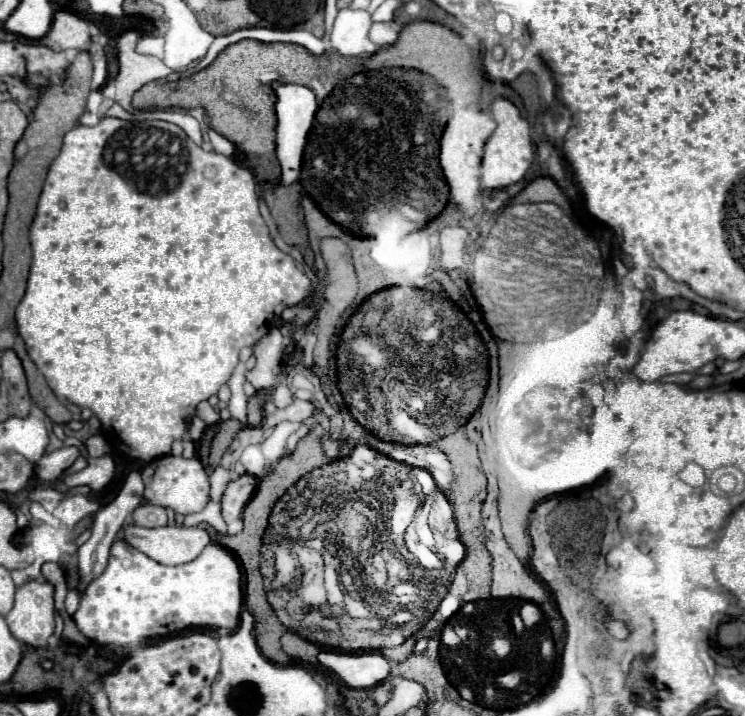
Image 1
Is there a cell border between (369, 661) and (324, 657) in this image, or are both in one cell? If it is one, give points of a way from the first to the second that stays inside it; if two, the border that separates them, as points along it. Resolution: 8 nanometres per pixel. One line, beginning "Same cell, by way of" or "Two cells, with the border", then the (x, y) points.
Same cell, by way of (347, 664)

